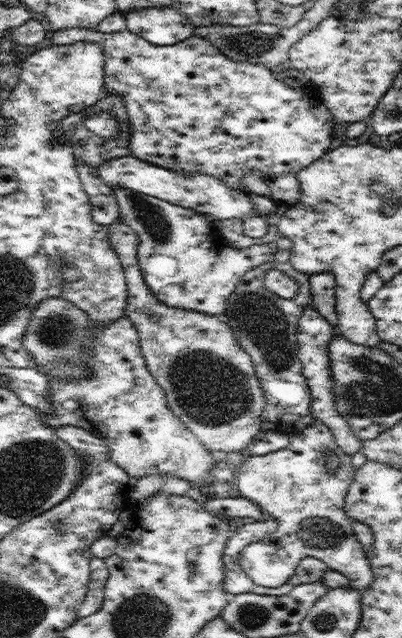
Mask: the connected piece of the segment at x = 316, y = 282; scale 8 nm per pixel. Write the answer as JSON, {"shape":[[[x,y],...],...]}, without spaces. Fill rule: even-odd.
{"shape":[[[313,274],[309,276],[311,300],[313,308],[335,328],[337,312],[335,312],[335,276],[331,274]]]}

